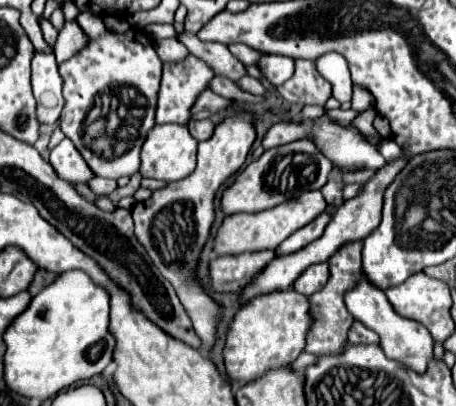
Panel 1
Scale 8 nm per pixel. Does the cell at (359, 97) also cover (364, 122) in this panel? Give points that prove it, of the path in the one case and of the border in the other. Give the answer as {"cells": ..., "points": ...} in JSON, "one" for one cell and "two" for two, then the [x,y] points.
{"cells":"two","points":[[360,113],[363,113],[365,110],[368,110],[370,107],[373,106]]}

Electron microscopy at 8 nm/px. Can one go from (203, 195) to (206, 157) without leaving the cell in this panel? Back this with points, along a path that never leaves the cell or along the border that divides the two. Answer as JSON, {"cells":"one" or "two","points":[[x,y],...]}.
{"cells":"one","points":[[199,176]]}

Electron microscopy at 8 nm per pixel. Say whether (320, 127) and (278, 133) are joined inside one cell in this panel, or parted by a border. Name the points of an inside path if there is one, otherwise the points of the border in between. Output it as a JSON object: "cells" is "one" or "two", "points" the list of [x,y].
{"cells":"one","points":[[298,130]]}

